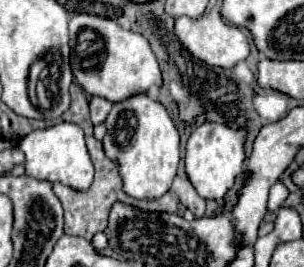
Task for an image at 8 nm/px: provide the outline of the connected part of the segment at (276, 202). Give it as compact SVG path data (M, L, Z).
M276 181L274 185L272 185L272 189L270 189L270 197L268 197L268 211L270 213L274 213L276 209L280 209L282 207L282 203L286 201L286 197L288 197L288 187L282 183L282 181Z

